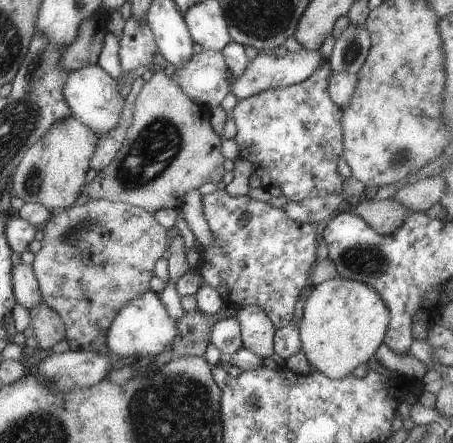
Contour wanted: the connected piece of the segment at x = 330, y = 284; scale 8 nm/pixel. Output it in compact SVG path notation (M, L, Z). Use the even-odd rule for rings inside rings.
M335 277L313 286L308 295L298 324L300 348L307 361L325 377L338 380L351 373L360 363L369 361L383 344L389 314L379 294L367 284Z

